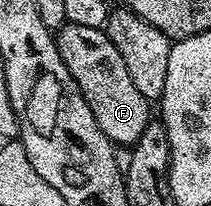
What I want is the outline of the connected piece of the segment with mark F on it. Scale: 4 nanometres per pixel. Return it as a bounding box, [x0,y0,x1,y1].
[54,21,150,145]

